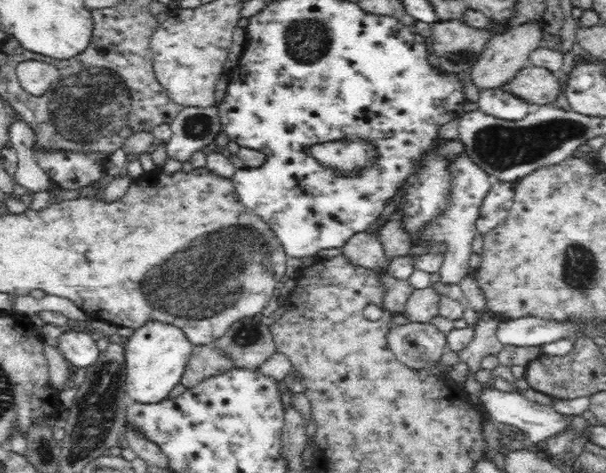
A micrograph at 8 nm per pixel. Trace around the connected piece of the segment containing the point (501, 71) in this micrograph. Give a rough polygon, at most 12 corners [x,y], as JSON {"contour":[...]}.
{"contour":[[539,18],[495,34],[470,68],[479,91],[511,82],[543,47]]}

